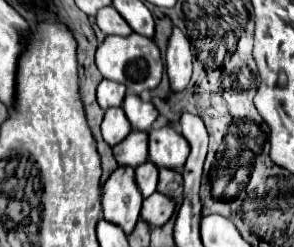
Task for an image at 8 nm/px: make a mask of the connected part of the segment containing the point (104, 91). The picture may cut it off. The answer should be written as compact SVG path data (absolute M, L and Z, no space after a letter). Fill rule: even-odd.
M103 79L97 87L97 101L99 101L101 109L119 107L123 103L123 97L125 97L125 87L117 81Z

